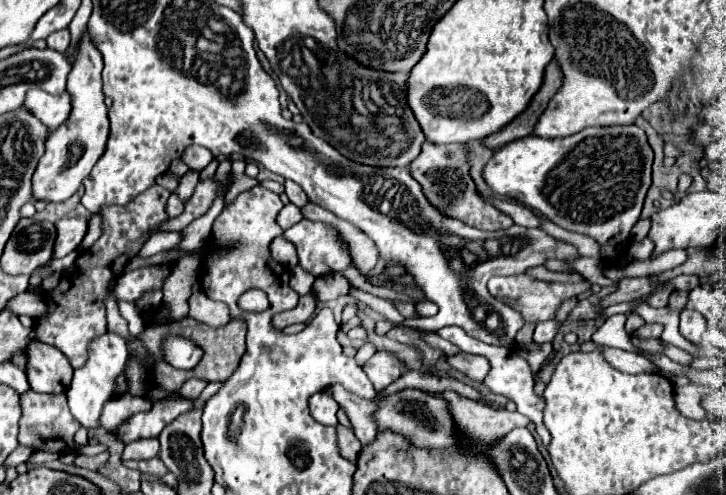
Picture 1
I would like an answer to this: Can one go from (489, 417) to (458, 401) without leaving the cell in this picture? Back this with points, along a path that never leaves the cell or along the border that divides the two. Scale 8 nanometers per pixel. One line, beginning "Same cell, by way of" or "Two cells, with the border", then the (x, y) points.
Same cell, by way of (474, 409)

